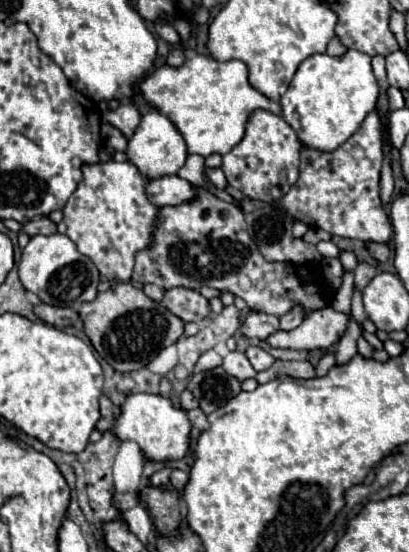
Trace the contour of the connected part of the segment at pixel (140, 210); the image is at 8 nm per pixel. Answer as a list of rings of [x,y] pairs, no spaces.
[[[107,160],[105,164],[85,166],[83,182],[63,208],[63,220],[57,230],[69,236],[81,254],[85,254],[109,282],[129,282],[135,254],[153,246],[161,206],[145,196],[147,178],[131,162]]]

